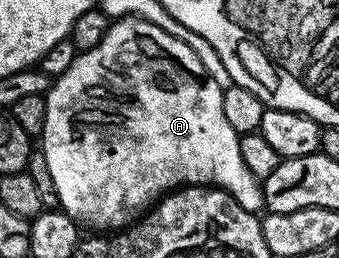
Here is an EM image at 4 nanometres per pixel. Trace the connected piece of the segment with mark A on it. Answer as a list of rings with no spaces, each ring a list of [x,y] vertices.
[[[122,16],[112,19],[107,26],[105,38],[93,46],[93,50],[79,52],[73,66],[65,70],[65,74],[54,77],[53,83],[47,89],[47,109],[45,110],[45,130],[41,137],[41,150],[45,154],[45,162],[49,162],[49,174],[53,178],[55,198],[58,207],[72,216],[75,223],[84,229],[91,230],[123,230],[136,223],[160,198],[184,186],[214,186],[228,192],[245,210],[259,214],[264,211],[263,185],[255,179],[254,174],[245,166],[245,158],[241,158],[239,149],[240,133],[225,122],[223,109],[223,88],[214,83],[205,69],[199,52],[191,49],[188,41],[169,34],[161,26],[139,16]]]

